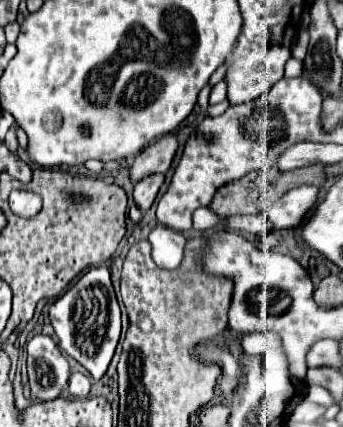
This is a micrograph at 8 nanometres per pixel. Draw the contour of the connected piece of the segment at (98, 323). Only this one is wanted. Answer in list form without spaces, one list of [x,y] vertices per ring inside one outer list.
[[[94,267],[86,271],[62,297],[58,297],[50,305],[50,323],[64,353],[76,359],[94,381],[102,379],[120,339],[120,307],[108,269]]]

